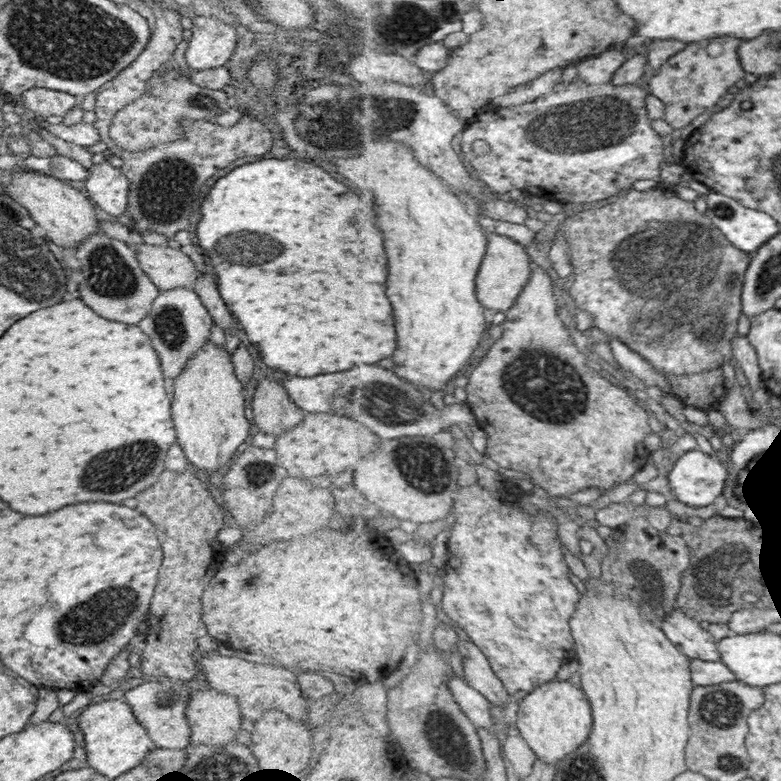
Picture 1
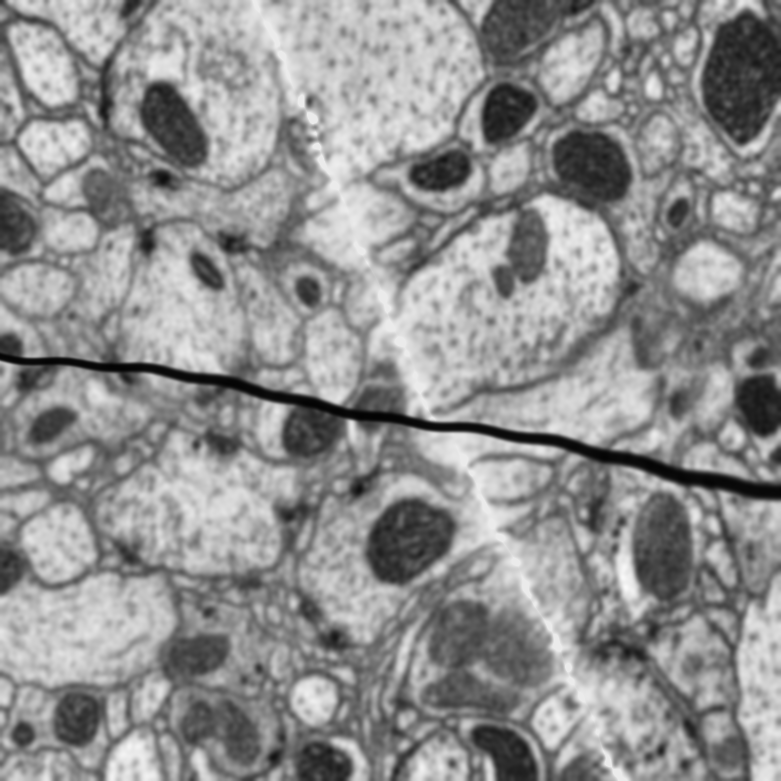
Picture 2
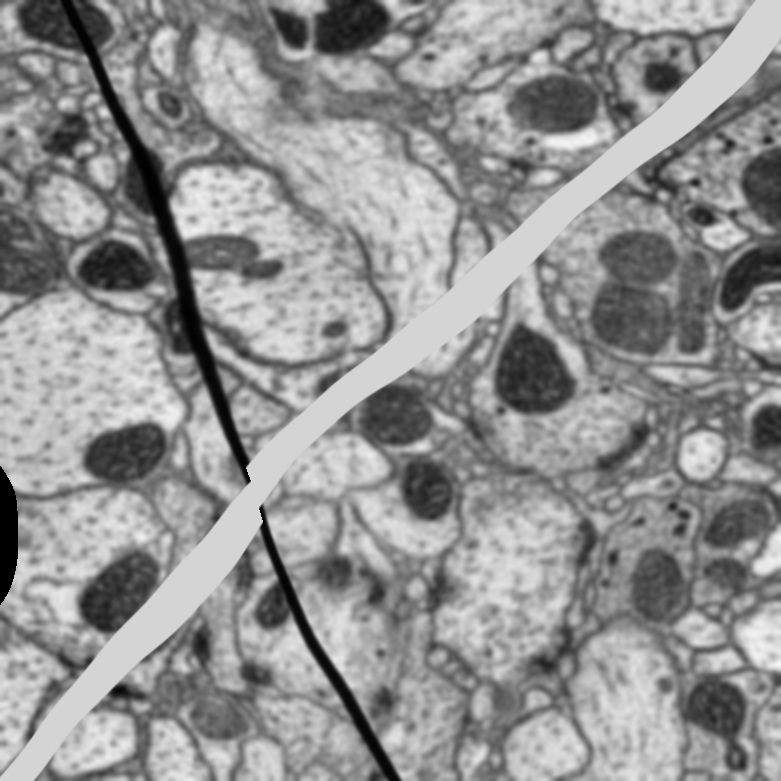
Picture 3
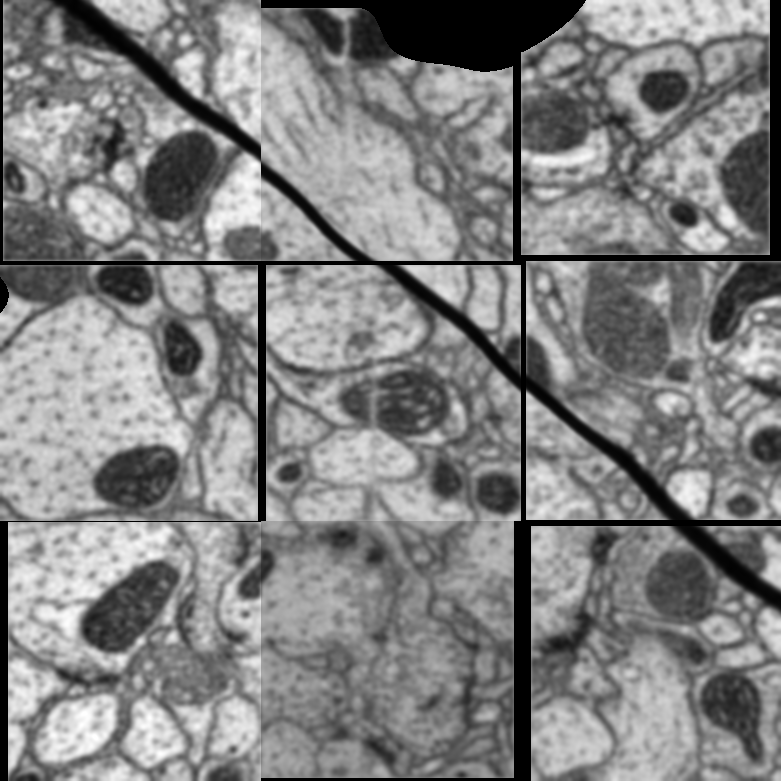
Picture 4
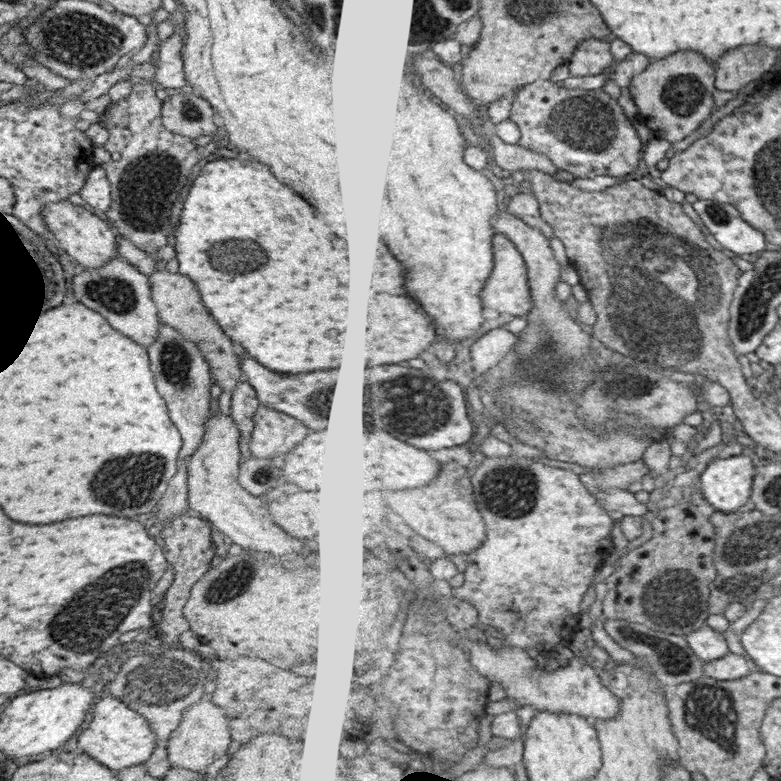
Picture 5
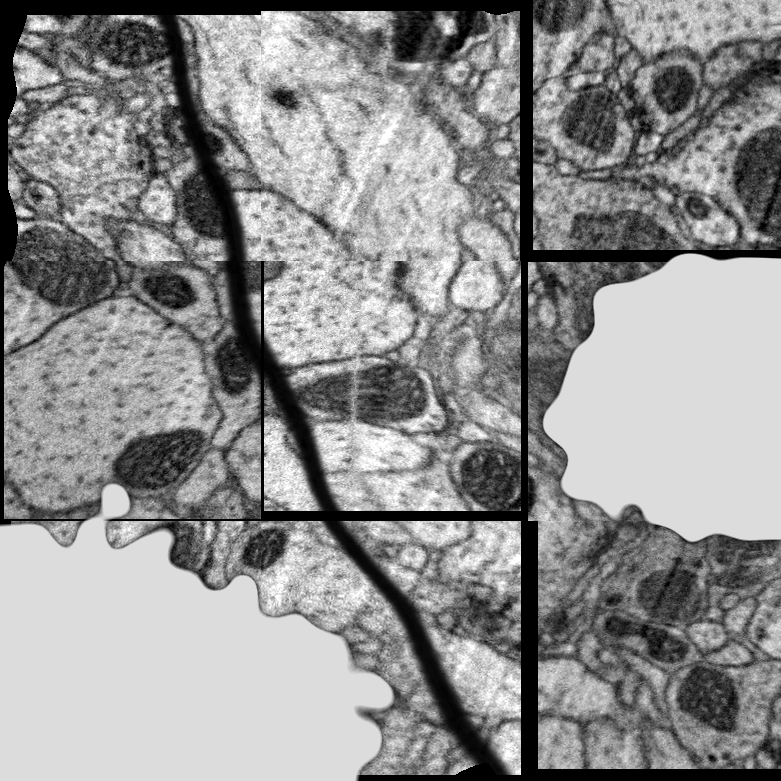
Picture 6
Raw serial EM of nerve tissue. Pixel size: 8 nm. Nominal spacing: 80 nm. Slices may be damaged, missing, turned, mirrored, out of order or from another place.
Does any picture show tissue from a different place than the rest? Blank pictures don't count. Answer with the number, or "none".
none

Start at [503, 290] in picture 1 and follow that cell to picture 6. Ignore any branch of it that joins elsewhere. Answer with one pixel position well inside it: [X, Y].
[477, 285]

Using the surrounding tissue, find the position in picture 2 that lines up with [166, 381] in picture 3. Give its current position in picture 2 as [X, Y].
[376, 163]

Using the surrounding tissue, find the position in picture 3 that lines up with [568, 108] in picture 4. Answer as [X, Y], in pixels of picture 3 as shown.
[576, 92]

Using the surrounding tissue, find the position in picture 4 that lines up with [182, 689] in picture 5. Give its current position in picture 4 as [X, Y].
[217, 689]

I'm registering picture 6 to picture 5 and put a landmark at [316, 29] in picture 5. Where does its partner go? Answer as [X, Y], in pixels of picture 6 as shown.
[368, 51]

